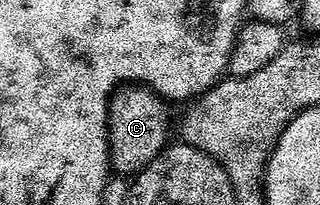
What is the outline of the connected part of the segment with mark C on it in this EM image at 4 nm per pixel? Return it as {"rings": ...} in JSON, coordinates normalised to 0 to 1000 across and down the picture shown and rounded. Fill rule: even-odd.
{"rings":[[[403,405],[378,420],[350,459],[338,493],[338,737],[344,746],[344,820],[366,863],[422,868],[472,810],[528,717],[525,683],[525,527],[497,444],[459,420]]]}

